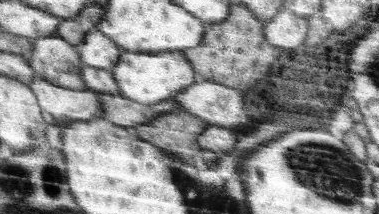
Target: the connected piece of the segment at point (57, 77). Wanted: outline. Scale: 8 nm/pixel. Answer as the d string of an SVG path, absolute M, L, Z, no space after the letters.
M53 35L47 38L36 40L35 52L29 58L31 65L37 71L37 76L41 79L75 90L87 89L87 81L83 79L83 59L80 48L71 44L71 41L61 35Z

